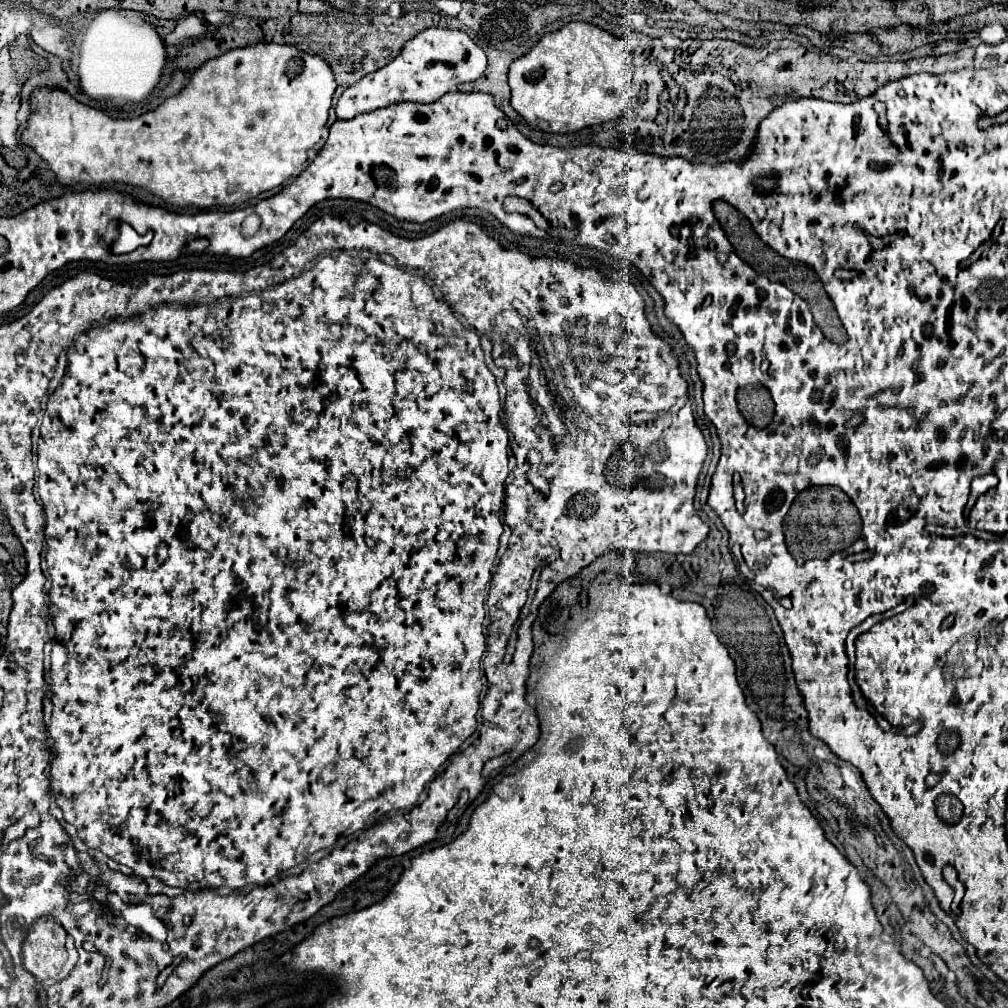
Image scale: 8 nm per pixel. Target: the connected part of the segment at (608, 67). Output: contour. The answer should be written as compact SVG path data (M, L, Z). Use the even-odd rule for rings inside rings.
M573 21L559 31L547 33L537 45L533 45L523 57L515 59L509 67L509 87L513 109L537 131L547 133L571 133L583 127L613 121L621 115L633 97L633 63L631 47L625 39L603 31L597 25Z

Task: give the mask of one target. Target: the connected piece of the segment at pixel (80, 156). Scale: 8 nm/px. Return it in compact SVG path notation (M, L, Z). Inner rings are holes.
M257 43L257 45L249 45L249 47L241 47L241 49L231 49L225 55L215 57L215 59L203 63L193 73L189 85L179 95L169 97L155 111L149 111L149 113L145 113L141 117L135 117L135 119L111 119L103 111L87 107L87 105L79 103L79 101L75 101L61 87L41 87L41 89L35 89L29 95L31 113L29 113L29 119L27 119L27 127L25 127L23 135L21 135L21 141L25 145L29 145L49 165L49 169L55 173L57 181L63 187L69 187L73 183L85 183L85 185L91 185L91 187L131 185L131 187L145 189L145 191L153 193L157 199L169 201L175 207L199 207L199 209L233 207L233 205L241 205L247 199L257 197L263 191L271 191L271 189L283 185L307 161L309 149L321 139L321 131L327 125L327 117L329 117L329 109L331 109L331 97L333 97L335 89L337 89L337 83L333 79L333 73L331 73L329 65L321 57L307 55L307 53L303 53L303 51L299 51L299 49L291 47L291 45Z

